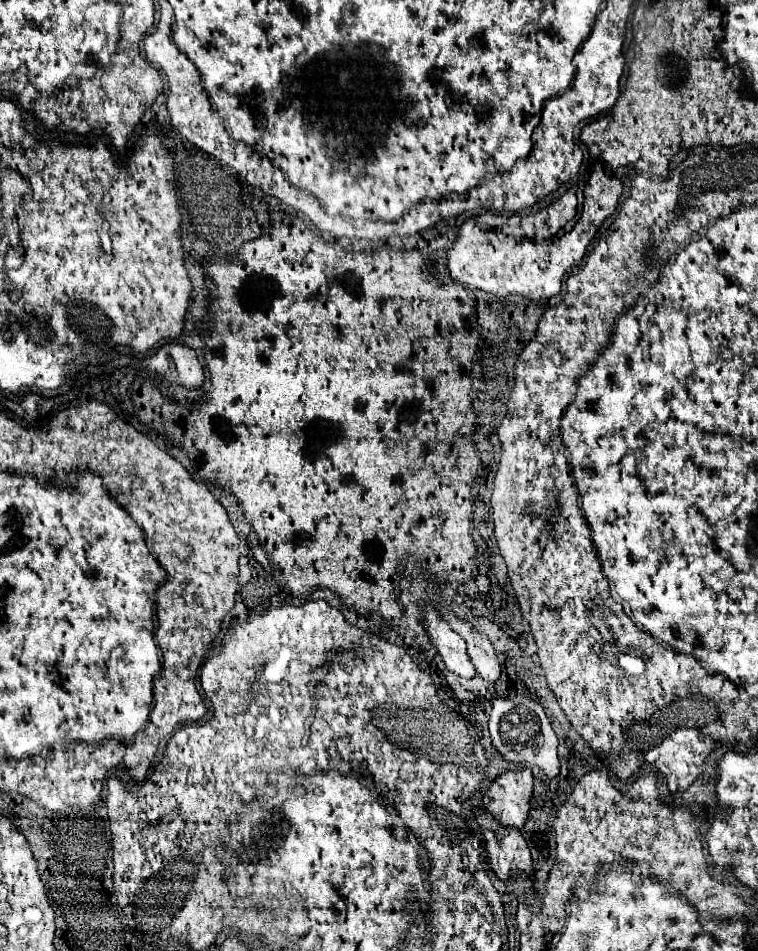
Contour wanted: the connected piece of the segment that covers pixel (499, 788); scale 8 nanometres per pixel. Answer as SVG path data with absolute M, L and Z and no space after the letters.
M529 768L499 776L483 796L483 806L493 812L501 826L525 828L529 818L529 802L533 796L533 774Z

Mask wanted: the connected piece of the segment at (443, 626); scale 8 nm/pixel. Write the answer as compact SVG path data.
M421 604L425 608L425 622L427 622L427 632L437 648L437 652L441 654L445 666L455 672L457 676L463 678L473 678L475 676L475 666L467 654L467 646L465 640L455 634L451 630L451 626L447 622L443 622L433 608Z

